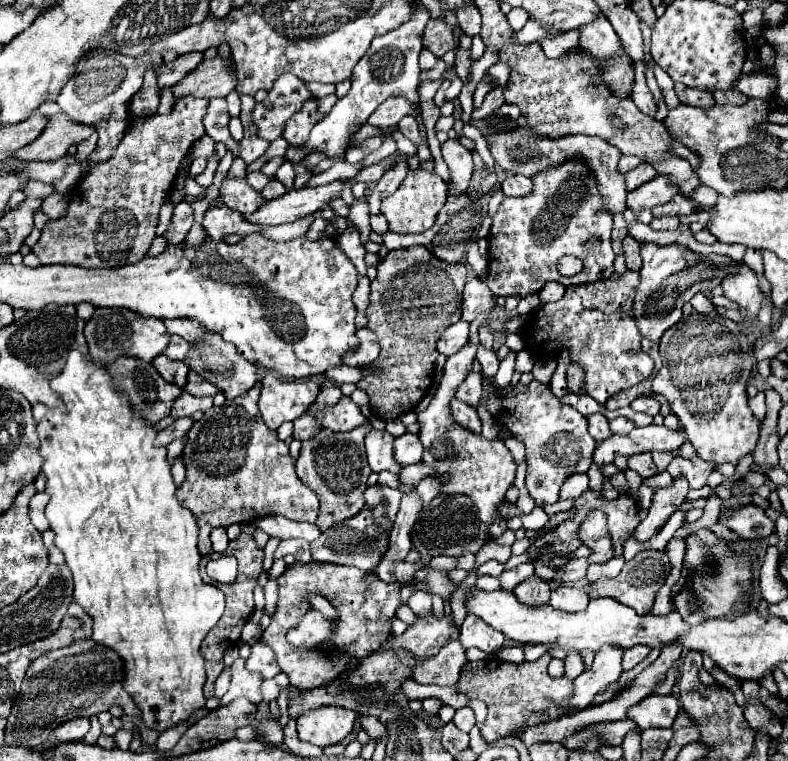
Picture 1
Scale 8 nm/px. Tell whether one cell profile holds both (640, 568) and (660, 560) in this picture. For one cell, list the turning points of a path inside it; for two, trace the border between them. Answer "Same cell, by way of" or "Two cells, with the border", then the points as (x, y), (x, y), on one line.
Same cell, by way of (649, 561)

